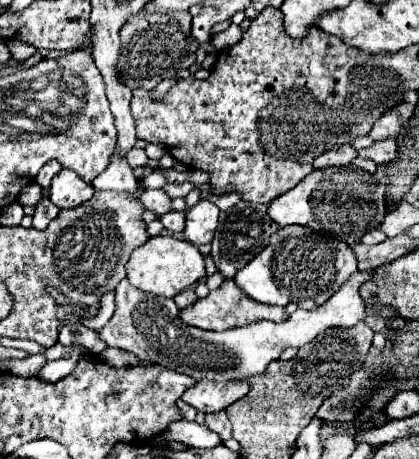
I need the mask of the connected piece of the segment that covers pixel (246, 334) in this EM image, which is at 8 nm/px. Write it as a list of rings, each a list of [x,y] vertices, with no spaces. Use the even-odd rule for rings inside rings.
[[[358,270],[320,308],[296,310],[286,322],[280,324],[258,322],[224,332],[208,332],[184,324],[180,320],[180,310],[172,298],[142,292],[124,278],[116,288],[116,312],[98,334],[108,346],[134,352],[140,360],[150,360],[152,364],[194,376],[196,380],[248,380],[250,376],[266,372],[268,364],[278,360],[286,348],[302,348],[304,344],[308,344],[308,340],[314,340],[326,328],[348,328],[364,320],[366,304],[360,298],[358,290],[368,280],[374,280],[374,270]]]

